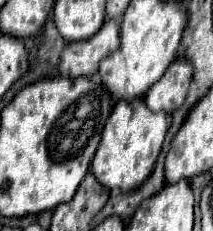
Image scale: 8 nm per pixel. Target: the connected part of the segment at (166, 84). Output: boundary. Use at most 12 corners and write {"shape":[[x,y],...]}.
{"shape":[[177,59],[147,91],[151,111],[183,105],[193,65]]}

